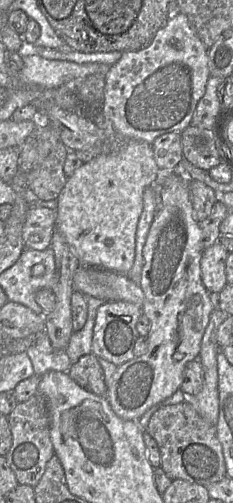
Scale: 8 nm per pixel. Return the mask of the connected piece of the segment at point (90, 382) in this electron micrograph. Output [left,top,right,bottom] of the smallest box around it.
[68,353,108,397]

